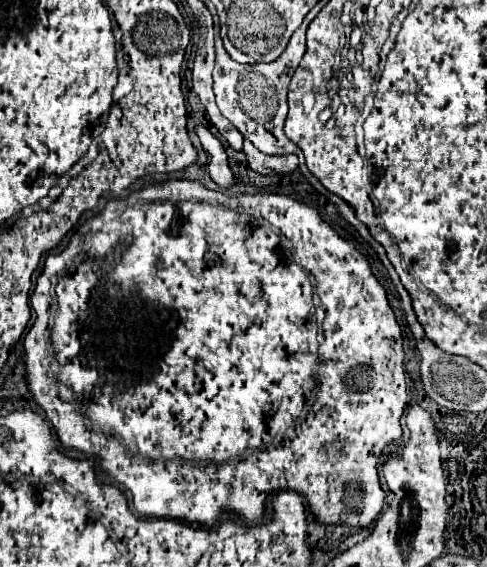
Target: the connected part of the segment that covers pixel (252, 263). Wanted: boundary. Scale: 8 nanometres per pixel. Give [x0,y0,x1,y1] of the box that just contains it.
[24,180,406,528]

